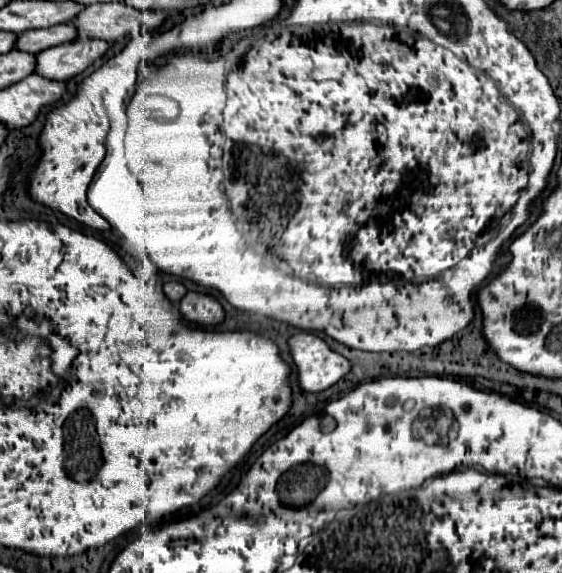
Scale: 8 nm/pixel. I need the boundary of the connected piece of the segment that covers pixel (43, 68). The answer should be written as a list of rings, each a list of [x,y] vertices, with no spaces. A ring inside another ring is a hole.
[[[74,39],[44,49],[38,53],[36,73],[58,81],[72,79],[74,75],[80,75],[84,69],[88,69],[96,59],[100,59],[110,47],[112,41],[104,39]]]

